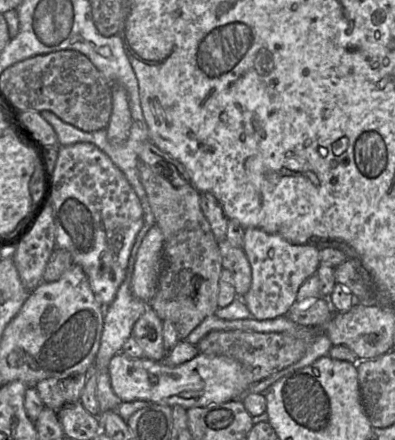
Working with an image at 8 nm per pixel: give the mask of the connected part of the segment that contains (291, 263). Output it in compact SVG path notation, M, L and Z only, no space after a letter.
M258 228L244 230L242 247L251 266L252 281L248 292L240 297L252 318L274 319L288 313L296 302L297 292L302 283L316 273L320 265L319 251L313 245L293 244L279 235L269 234Z

